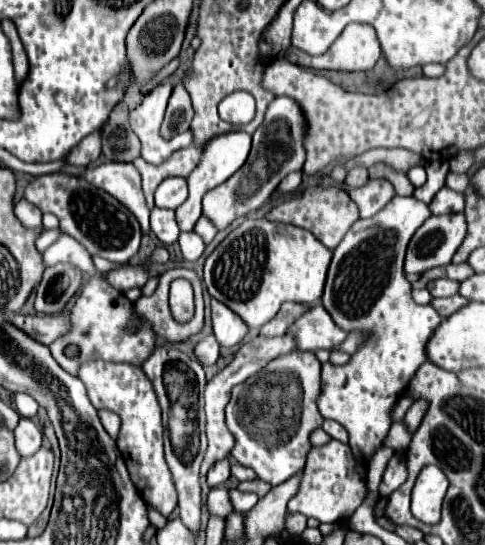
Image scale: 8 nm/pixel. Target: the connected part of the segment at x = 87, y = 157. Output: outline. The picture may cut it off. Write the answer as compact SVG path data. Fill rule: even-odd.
M94 133L92 137L84 137L84 141L76 149L72 149L72 153L66 157L66 163L86 167L98 157L100 157L100 133Z

